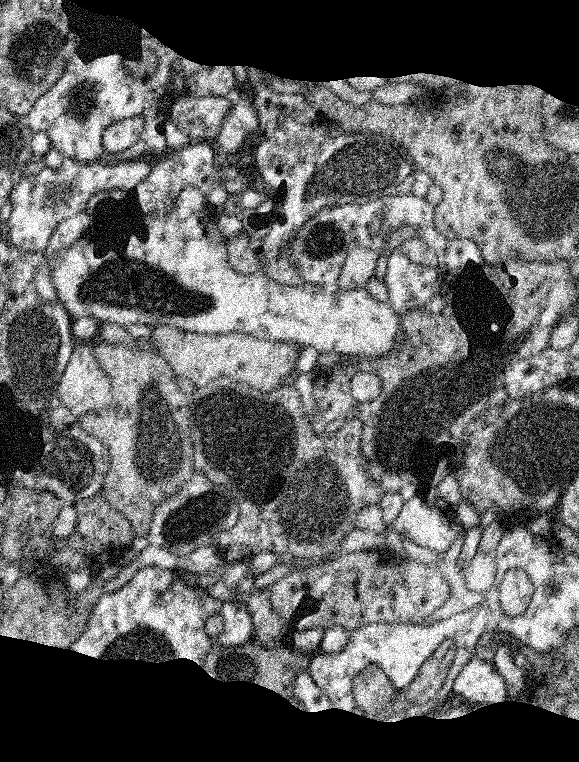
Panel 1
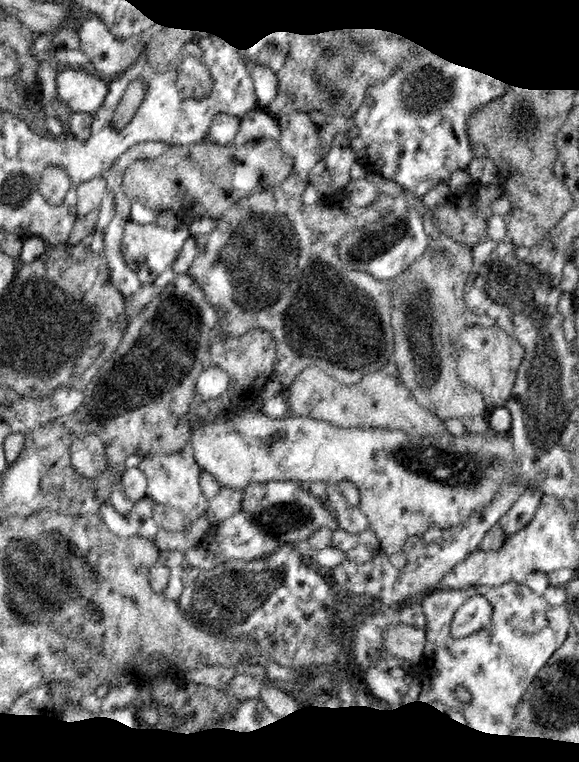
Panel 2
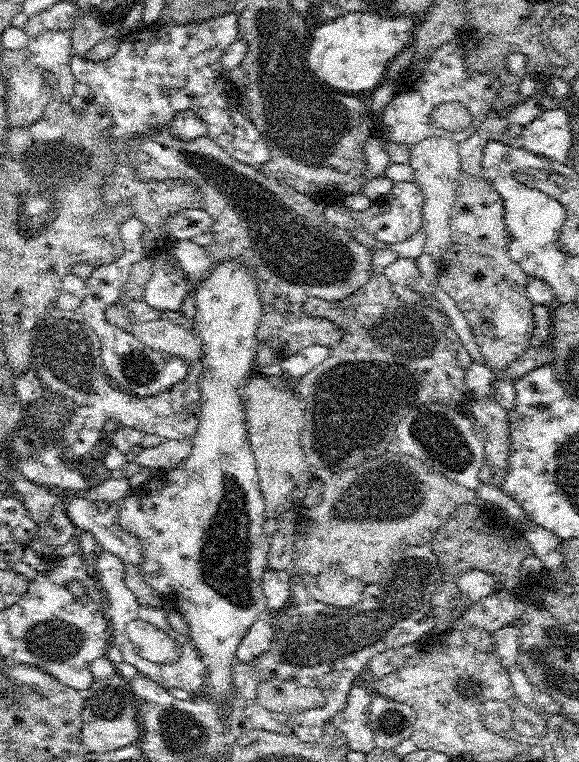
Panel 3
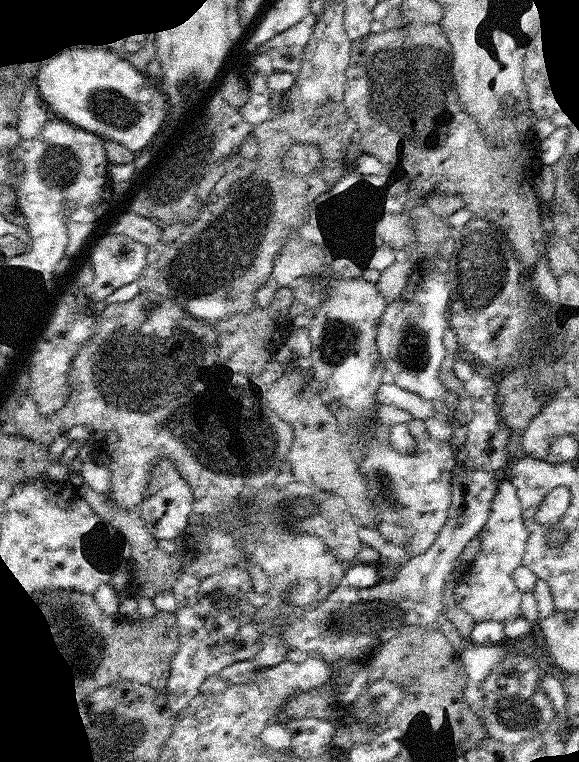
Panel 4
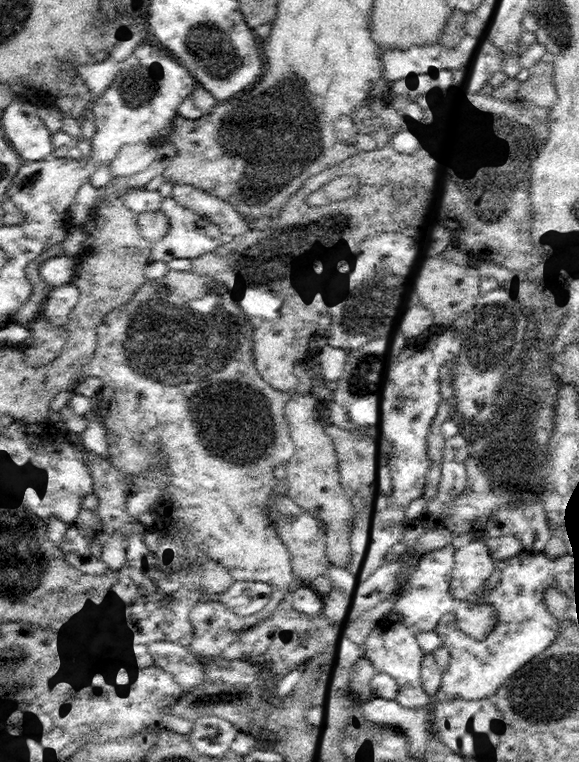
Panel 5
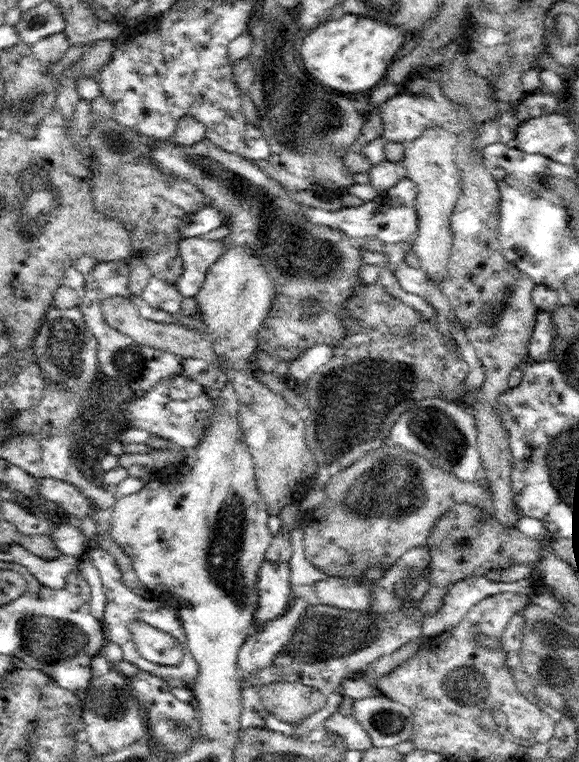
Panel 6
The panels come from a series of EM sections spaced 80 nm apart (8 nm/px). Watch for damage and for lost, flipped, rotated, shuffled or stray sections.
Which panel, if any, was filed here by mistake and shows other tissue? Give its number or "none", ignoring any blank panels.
none

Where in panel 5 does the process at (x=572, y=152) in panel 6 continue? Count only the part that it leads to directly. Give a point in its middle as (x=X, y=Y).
(x=30, y=139)

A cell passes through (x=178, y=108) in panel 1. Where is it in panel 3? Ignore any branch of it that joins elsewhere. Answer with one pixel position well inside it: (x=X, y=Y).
(x=50, y=512)

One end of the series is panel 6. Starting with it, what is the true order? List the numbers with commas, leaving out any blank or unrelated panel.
6, 3, 1, 2, 4, 5

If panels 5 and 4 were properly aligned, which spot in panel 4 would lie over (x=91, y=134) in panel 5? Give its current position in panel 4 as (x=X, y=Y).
(x=29, y=228)

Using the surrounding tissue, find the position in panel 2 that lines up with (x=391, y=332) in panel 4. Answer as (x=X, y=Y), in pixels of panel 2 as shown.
(x=270, y=498)

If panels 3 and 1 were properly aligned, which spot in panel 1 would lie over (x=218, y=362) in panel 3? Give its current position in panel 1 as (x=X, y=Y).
(x=322, y=315)

